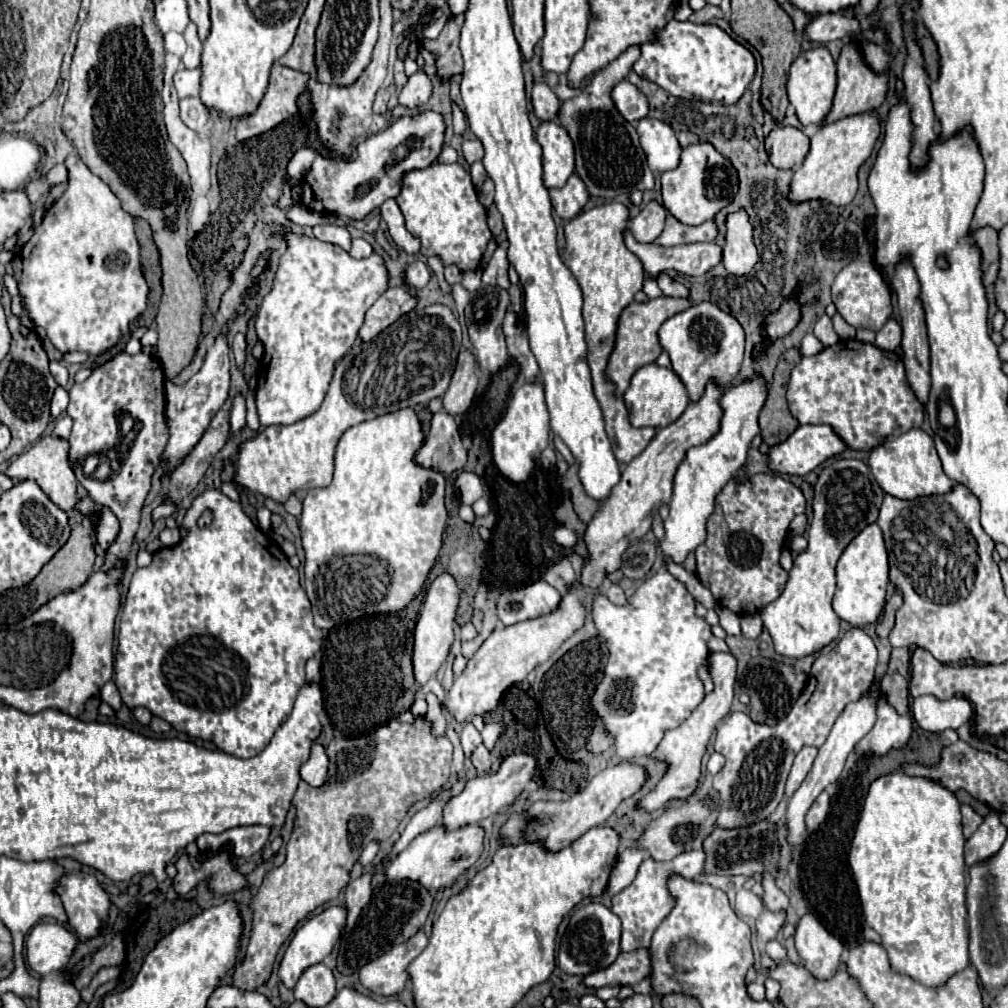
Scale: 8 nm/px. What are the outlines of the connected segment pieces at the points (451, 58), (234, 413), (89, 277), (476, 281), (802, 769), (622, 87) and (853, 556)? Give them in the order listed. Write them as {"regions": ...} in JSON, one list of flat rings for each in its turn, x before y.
{"regions":[[[459,15,455,21,445,23,441,35,435,41,425,41,425,47,429,51,435,51,439,55,439,71,445,79,449,79,455,73,461,73,461,51,459,51,459,33,463,25,463,15]],[[235,397,231,409,231,429,237,435,243,427,245,427,245,401,241,397]],[[71,153,65,159,65,165,69,169,69,185,65,193,47,209,35,235,23,245,15,281,19,285,23,305,29,309,29,317,45,329,47,337,61,353,87,351,89,355,97,355,117,345,127,333,133,331,135,319,147,307,149,287,143,277,133,217,123,211,117,195,113,195,101,177,89,171,77,153]],[[479,267,475,270,464,272,461,284,469,291,477,291,481,285,482,269]],[[803,747,797,753,795,763,791,767,791,773,787,777,787,785,785,785,785,797,787,799,789,799,789,795,793,795,793,791,797,791,797,787,803,783,805,775,811,771,815,755,817,755,817,747]],[[625,79,615,85,611,97,613,97,613,103,615,103,617,111,621,111,621,117,629,123,643,119,649,111,649,103,647,103,645,95,641,95,639,89,633,87]],[[877,523,867,525,843,551,837,563,837,589,833,597,833,611,853,627,875,623,885,607,889,587,889,561,883,533]]]}

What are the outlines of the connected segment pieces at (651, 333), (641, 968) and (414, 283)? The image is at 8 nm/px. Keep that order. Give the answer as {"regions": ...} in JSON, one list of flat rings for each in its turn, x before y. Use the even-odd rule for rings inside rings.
{"regions":[[[659,297,659,299,649,299,647,303,631,303,629,307,625,307,625,311,619,317,617,323,617,339,615,339,615,347,613,347,613,355,609,355,609,367,605,369,607,379,615,385,615,395,621,397,625,393,625,389,629,387,631,377,635,375,637,369,653,363,659,353,663,351,657,339,657,331,659,327,673,317,675,313,681,313,689,307,689,299,673,299,673,297]],[[651,949,619,953,617,961,609,965,605,971,595,971,593,975,583,977,583,985,591,989,601,987,621,987,621,985,637,985,643,979,651,977]],[[413,261,413,263,409,263,409,267,405,269,405,279,415,289,425,287,427,281,429,281,429,267,427,267,427,263,425,261]]]}

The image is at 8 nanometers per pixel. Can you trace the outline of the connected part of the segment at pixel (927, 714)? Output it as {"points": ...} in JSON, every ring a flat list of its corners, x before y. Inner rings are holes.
{"points":[[933,695,913,699,913,719,925,731,941,733,945,729,957,729,973,719,973,707,965,697,953,697,939,701]]}

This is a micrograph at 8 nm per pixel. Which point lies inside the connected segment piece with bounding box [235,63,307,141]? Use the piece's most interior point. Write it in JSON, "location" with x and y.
{"location":[278,104]}

